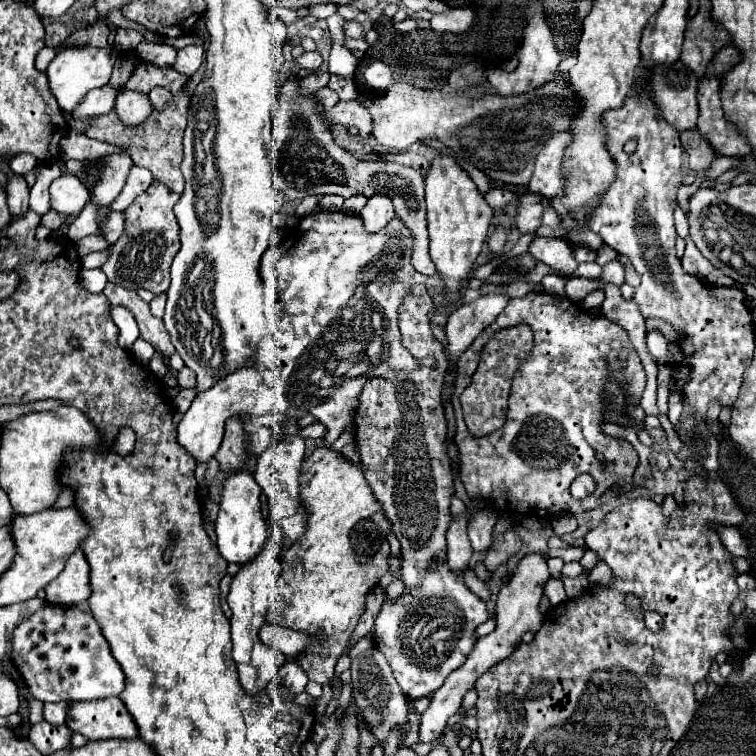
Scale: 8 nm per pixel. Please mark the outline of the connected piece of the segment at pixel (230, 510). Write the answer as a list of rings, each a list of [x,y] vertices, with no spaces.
[[[239,470],[223,482],[215,532],[217,532],[217,548],[227,562],[237,562],[237,564],[249,562],[251,558],[255,558],[255,554],[259,554],[259,550],[265,546],[269,538],[267,520],[259,512],[259,496],[261,488],[257,486],[249,470]]]

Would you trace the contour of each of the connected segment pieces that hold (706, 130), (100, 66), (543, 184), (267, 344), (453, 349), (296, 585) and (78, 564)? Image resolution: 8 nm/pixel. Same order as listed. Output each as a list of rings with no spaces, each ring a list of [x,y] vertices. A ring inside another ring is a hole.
[[[705,76],[699,84],[699,120],[697,130],[707,136],[711,146],[721,156],[745,156],[751,154],[749,142],[743,138],[741,130],[725,118],[719,88],[721,78]]]
[[[85,46],[85,48],[65,48],[63,52],[59,52],[47,68],[49,90],[57,98],[59,108],[65,114],[71,114],[77,108],[77,104],[87,96],[89,90],[105,86],[111,78],[111,70],[113,70],[115,60],[117,60],[117,52],[113,48]]]
[[[553,132],[545,146],[539,150],[535,158],[535,172],[529,182],[529,190],[543,194],[545,198],[553,198],[563,192],[563,176],[559,176],[559,164],[563,162],[563,150],[571,136],[567,132]]]
[[[321,210],[321,212],[313,212],[313,214],[307,214],[303,216],[295,228],[287,234],[287,238],[275,246],[275,248],[269,248],[267,252],[263,253],[261,257],[261,267],[263,267],[263,276],[265,280],[271,280],[275,282],[277,290],[279,290],[279,298],[277,298],[277,310],[281,310],[281,318],[277,320],[277,330],[279,330],[279,336],[267,336],[261,344],[259,344],[259,350],[255,354],[255,366],[253,368],[243,368],[243,370],[237,370],[235,374],[229,374],[227,378],[219,380],[213,384],[213,388],[205,390],[205,392],[199,392],[191,404],[191,408],[185,412],[185,416],[181,418],[179,426],[177,426],[177,444],[185,448],[185,452],[195,458],[195,462],[209,462],[219,444],[221,444],[221,438],[223,438],[223,426],[225,426],[225,420],[231,418],[231,416],[245,416],[245,414],[283,414],[287,418],[303,418],[305,414],[313,414],[319,422],[323,422],[329,430],[347,430],[353,426],[353,416],[355,416],[355,398],[359,396],[359,390],[363,388],[363,382],[367,382],[367,378],[373,378],[373,376],[379,376],[379,374],[385,374],[389,370],[405,370],[405,372],[411,372],[415,370],[415,358],[411,358],[411,354],[403,348],[401,344],[401,334],[399,334],[399,326],[397,326],[397,308],[399,308],[399,302],[403,298],[403,294],[407,294],[407,286],[411,282],[423,282],[425,276],[421,276],[419,272],[415,272],[415,268],[411,266],[411,246],[413,246],[413,240],[409,238],[409,230],[397,220],[393,218],[379,234],[367,234],[361,226],[361,218],[357,214],[345,214],[345,212],[329,212],[329,210]]]
[[[485,294],[473,302],[461,304],[447,322],[447,348],[445,354],[449,362],[455,362],[475,340],[475,336],[489,326],[497,314],[507,306],[509,298],[505,294]]]
[[[317,448],[303,462],[299,476],[299,498],[307,512],[307,530],[303,538],[293,542],[283,554],[279,596],[275,604],[269,606],[267,616],[271,624],[281,624],[283,628],[311,636],[311,644],[293,660],[305,670],[309,680],[325,684],[333,678],[335,664],[341,658],[361,614],[365,612],[365,596],[387,572],[387,558],[391,550],[385,534],[387,530],[391,530],[391,522],[385,518],[379,502],[375,502],[371,488],[367,486],[363,468],[347,462],[339,452],[333,452],[329,448]],[[319,632],[325,634],[325,640],[317,638]]]
[[[75,550],[69,556],[63,572],[45,586],[45,594],[51,604],[55,602],[81,604],[89,598],[91,594],[89,566],[87,566],[83,550]]]

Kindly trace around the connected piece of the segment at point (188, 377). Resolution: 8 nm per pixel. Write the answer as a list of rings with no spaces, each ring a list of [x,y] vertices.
[[[183,368],[183,370],[179,370],[179,374],[177,374],[177,382],[181,389],[195,387],[196,375],[192,370],[189,370],[189,368]]]

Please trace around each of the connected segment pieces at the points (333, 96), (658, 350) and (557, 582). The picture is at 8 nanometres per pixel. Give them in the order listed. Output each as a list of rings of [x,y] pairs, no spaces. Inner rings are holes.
[[[325,86],[325,88],[321,88],[321,90],[317,90],[317,92],[315,92],[315,96],[317,96],[317,100],[321,102],[321,106],[323,106],[325,110],[329,110],[329,108],[333,108],[333,106],[337,104],[337,100],[339,100],[339,96],[337,96],[337,92],[333,92],[333,90],[329,90],[327,86]]]
[[[649,330],[647,332],[647,348],[655,358],[663,358],[667,354],[667,340],[659,330]]]
[[[551,578],[545,584],[545,596],[551,600],[553,606],[559,606],[563,600],[567,600],[565,590],[563,590],[563,580],[561,578]]]

